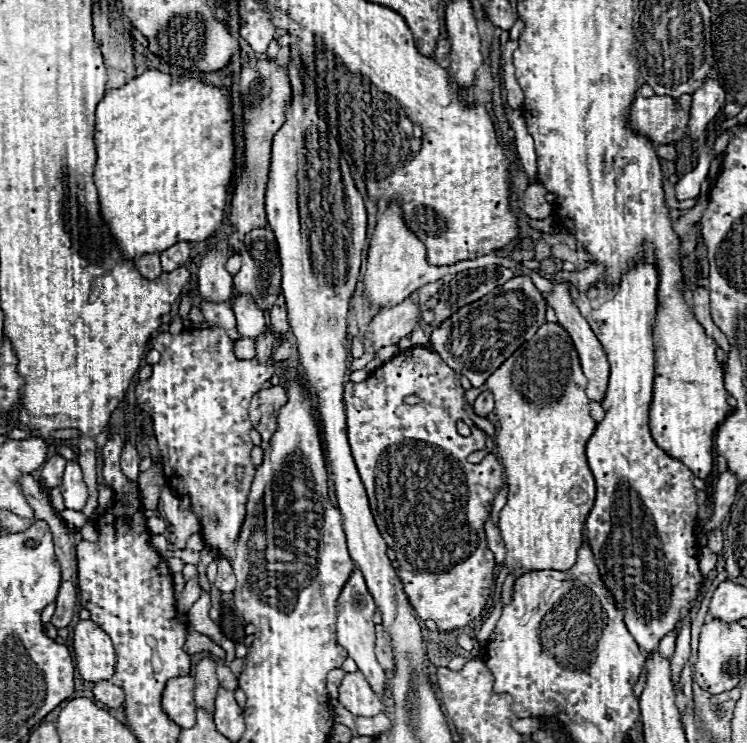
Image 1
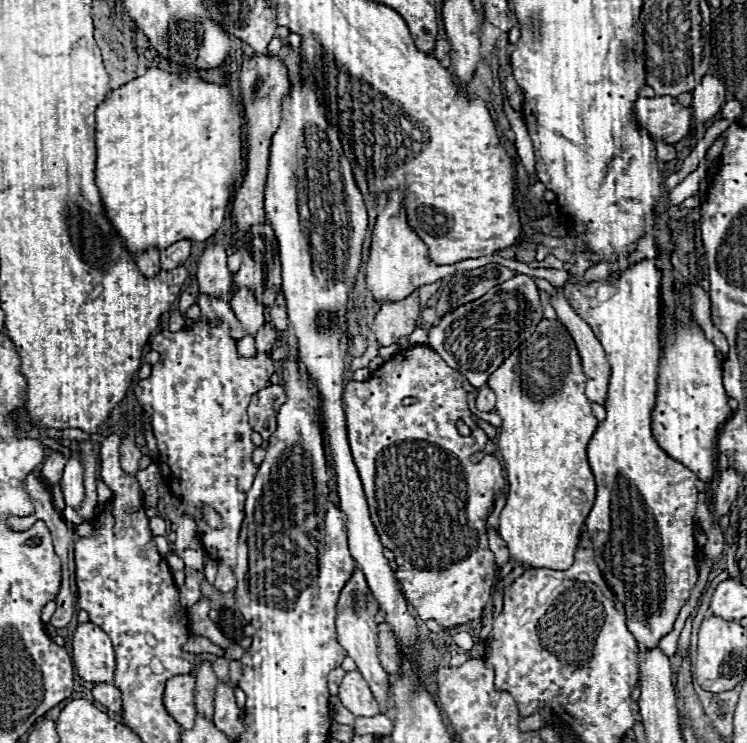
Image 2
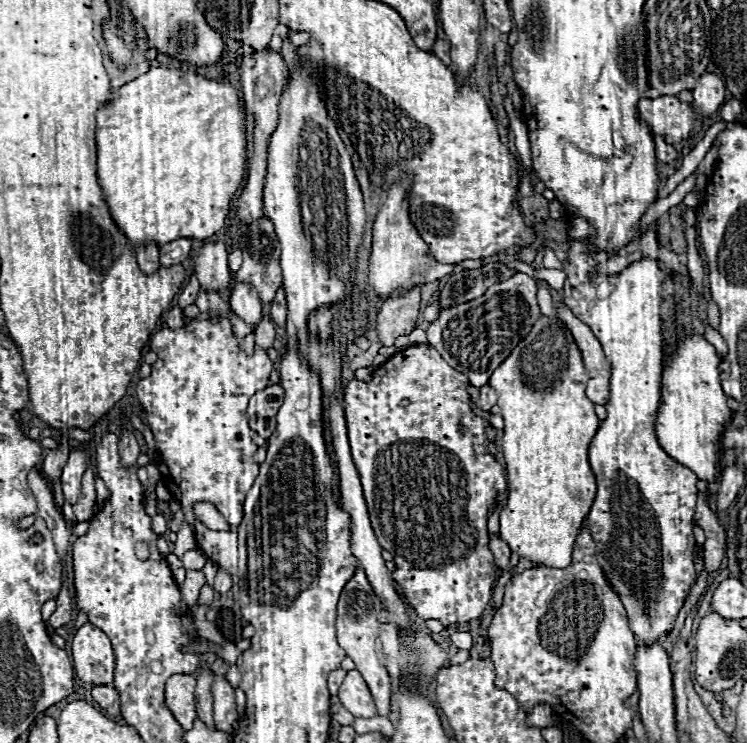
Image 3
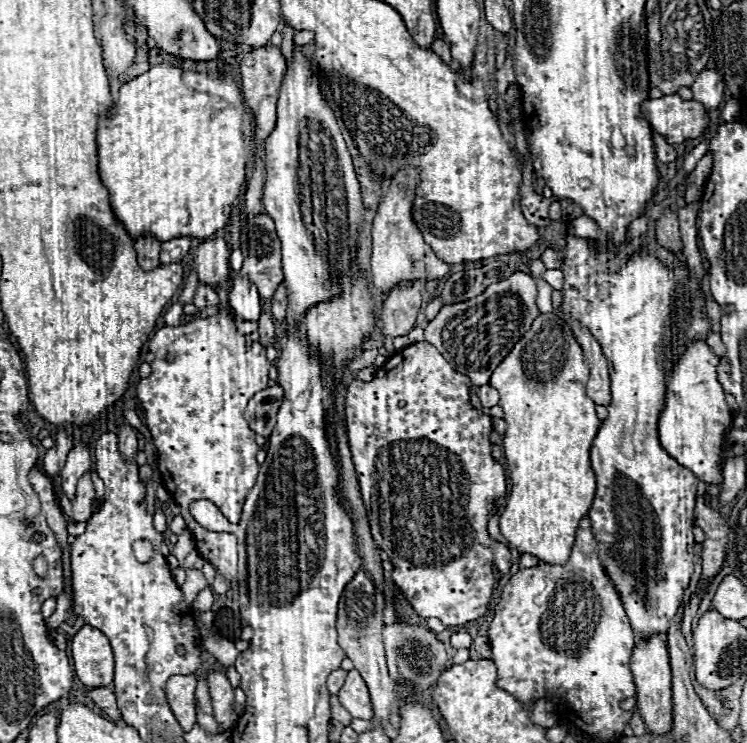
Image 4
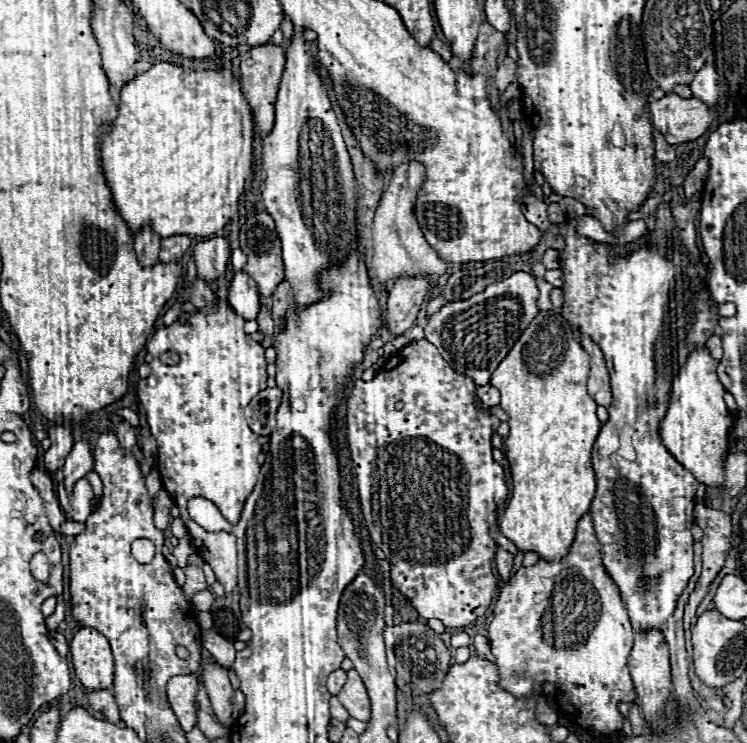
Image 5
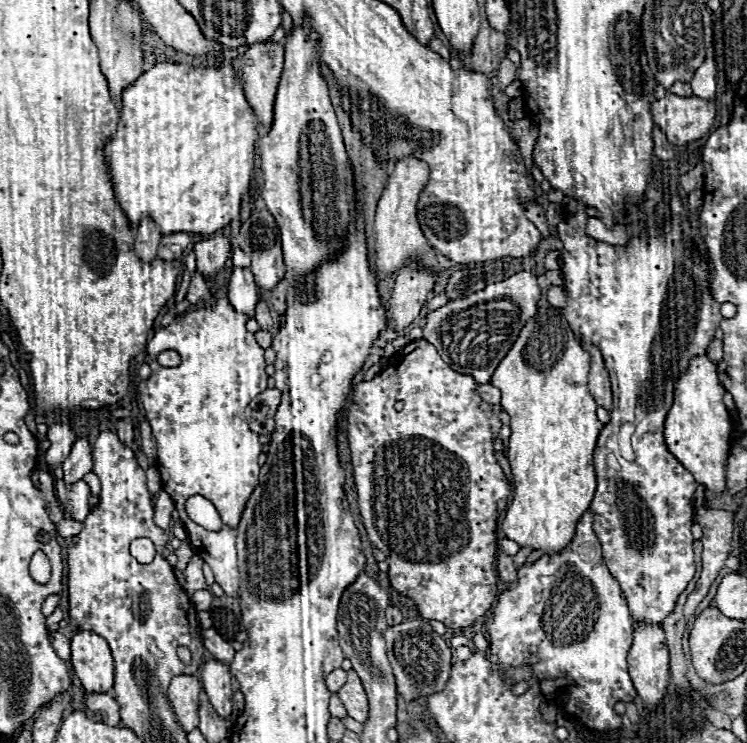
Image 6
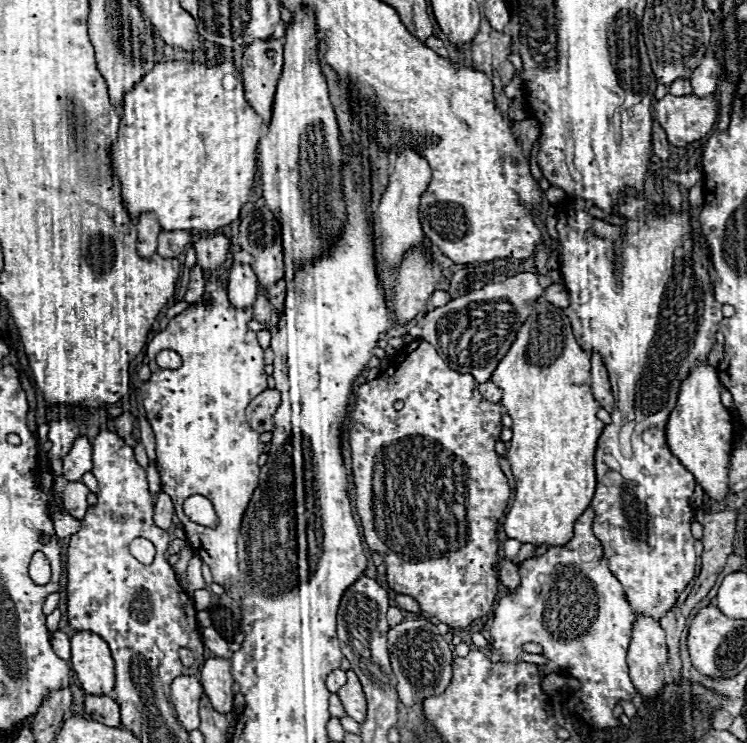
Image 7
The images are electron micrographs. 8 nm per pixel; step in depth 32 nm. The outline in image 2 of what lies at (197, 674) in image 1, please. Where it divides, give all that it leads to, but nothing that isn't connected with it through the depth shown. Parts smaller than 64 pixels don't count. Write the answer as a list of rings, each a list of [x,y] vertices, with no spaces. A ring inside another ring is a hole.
[[[200,662],[196,666],[196,708],[206,718],[212,718],[214,714],[214,692],[218,678],[212,670],[212,662]]]

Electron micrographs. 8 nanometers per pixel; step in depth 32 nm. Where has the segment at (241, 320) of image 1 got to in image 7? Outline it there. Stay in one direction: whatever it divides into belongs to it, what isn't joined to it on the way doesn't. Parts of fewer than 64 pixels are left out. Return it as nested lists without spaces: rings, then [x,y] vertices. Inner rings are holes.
[[[234,264],[230,268],[228,278],[228,298],[232,306],[238,310],[248,310],[254,306],[256,296],[258,296],[258,284],[252,268]]]

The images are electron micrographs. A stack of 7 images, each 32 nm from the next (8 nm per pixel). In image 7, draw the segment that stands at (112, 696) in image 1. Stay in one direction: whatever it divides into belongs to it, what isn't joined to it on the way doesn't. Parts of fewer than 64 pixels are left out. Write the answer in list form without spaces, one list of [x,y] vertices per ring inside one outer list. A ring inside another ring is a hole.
[[[86,696],[84,716],[108,726],[120,726],[120,710],[110,696]]]

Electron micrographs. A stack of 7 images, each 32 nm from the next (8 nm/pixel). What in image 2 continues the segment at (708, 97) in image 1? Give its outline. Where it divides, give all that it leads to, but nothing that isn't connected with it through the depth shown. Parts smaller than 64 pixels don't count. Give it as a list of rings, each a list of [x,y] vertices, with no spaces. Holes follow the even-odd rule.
[[[704,76],[692,96],[692,136],[698,136],[698,132],[704,130],[704,124],[720,112],[724,104],[724,86],[718,78]]]

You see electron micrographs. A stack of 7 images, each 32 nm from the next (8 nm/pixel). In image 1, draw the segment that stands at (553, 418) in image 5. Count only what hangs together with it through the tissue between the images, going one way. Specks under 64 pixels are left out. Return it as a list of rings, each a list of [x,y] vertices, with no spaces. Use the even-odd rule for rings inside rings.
[[[546,322],[540,326],[540,330],[534,334],[532,340],[524,342],[488,380],[486,380],[486,388],[492,392],[494,396],[494,414],[498,416],[498,430],[496,430],[496,450],[498,450],[498,458],[502,460],[504,464],[504,472],[506,472],[506,480],[508,480],[508,502],[506,506],[502,508],[500,512],[500,520],[498,520],[498,526],[500,526],[500,532],[502,532],[502,538],[504,538],[504,544],[506,544],[506,560],[504,560],[504,568],[508,570],[508,574],[514,574],[514,578],[520,578],[522,574],[530,572],[530,570],[568,570],[576,564],[576,552],[578,548],[584,544],[584,522],[594,506],[594,494],[596,494],[596,484],[594,484],[594,476],[588,468],[588,462],[586,462],[586,442],[588,438],[592,436],[594,428],[596,428],[596,422],[590,418],[590,412],[588,412],[588,396],[584,394],[584,388],[586,388],[586,376],[582,374],[582,368],[580,368],[580,360],[578,360],[578,354],[574,350],[574,344],[568,336],[568,332],[560,326],[560,324],[552,324],[552,322]]]

